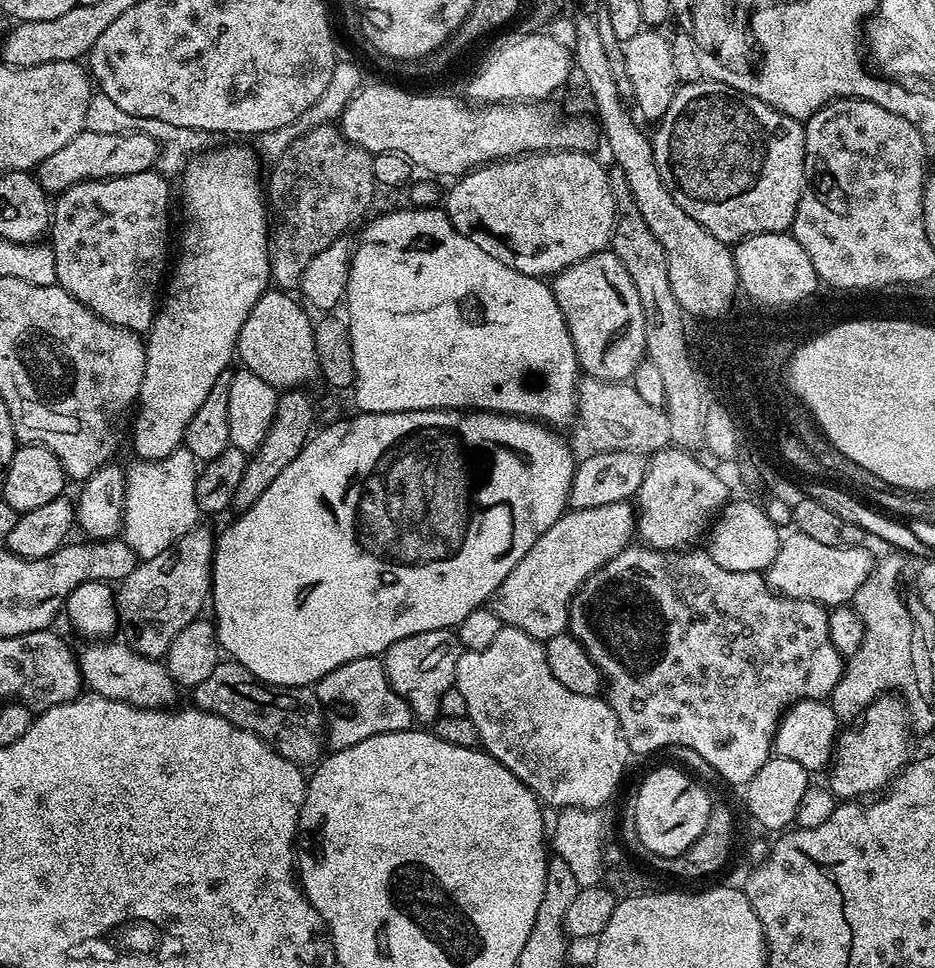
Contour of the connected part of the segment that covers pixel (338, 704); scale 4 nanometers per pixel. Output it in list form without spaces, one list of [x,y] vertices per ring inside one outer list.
[[[363,656],[330,670],[314,685],[315,699],[322,705],[326,725],[326,744],[332,752],[341,752],[371,736],[387,732],[407,732],[414,717],[408,703],[388,685],[379,659]]]

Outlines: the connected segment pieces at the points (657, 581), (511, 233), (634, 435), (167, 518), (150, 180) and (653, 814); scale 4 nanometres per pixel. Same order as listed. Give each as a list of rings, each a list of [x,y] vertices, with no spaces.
[[[648,546],[632,547],[625,547],[624,551],[608,561],[603,568],[597,568],[596,573],[584,581],[579,592],[572,597],[572,605],[568,607],[567,631],[584,647],[603,683],[604,680],[608,683],[608,705],[618,718],[624,743],[633,753],[656,752],[659,748],[668,750],[673,744],[681,744],[696,750],[711,766],[713,773],[717,777],[720,775],[726,783],[746,786],[773,755],[776,726],[785,709],[798,700],[831,697],[834,686],[844,675],[846,660],[838,649],[833,648],[828,638],[828,612],[825,605],[815,604],[813,600],[785,598],[769,588],[767,579],[759,571],[736,573],[722,569],[704,550],[679,552],[653,550]]]
[[[549,150],[483,164],[481,168],[464,173],[453,183],[456,185],[449,190],[446,205],[448,221],[463,236],[475,237],[476,232],[485,232],[490,239],[497,240],[501,245],[489,243],[488,253],[503,257],[505,248],[512,255],[512,267],[522,274],[551,277],[560,269],[609,247],[616,225],[616,203],[608,181],[609,169],[603,168],[594,157],[586,152]]]
[[[585,375],[578,384],[578,420],[584,423],[584,428],[588,431],[588,440],[593,444],[591,447],[597,452],[655,454],[673,443],[667,412],[646,402],[632,382],[597,380],[594,376]]]
[[[181,446],[161,460],[140,460],[124,480],[122,539],[140,560],[169,551],[192,528],[202,513],[194,498],[198,462]]]
[[[156,170],[129,176],[109,176],[103,180],[84,180],[55,197],[54,228],[55,224],[54,249],[59,287],[67,290],[96,315],[109,320],[117,328],[128,328],[137,334],[147,333],[151,329],[152,318],[158,311],[158,297],[166,280],[164,267],[168,264],[167,182]]]
[[[676,766],[678,768],[656,768],[644,781],[640,784],[640,789],[634,793],[634,799],[637,804],[637,830],[638,838],[640,839],[640,847],[644,852],[648,851],[648,854],[652,856],[681,856],[688,847],[695,842],[702,834],[702,830],[706,830],[706,822],[710,818],[712,813],[712,805],[714,803],[713,797],[708,797],[708,792],[703,788],[701,781],[699,779],[693,778],[683,767]]]

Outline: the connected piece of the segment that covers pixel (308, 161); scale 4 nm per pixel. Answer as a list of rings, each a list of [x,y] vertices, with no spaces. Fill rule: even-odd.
[[[335,123],[317,124],[308,132],[302,133],[292,145],[275,157],[272,177],[266,180],[266,200],[271,211],[280,219],[280,225],[275,225],[270,236],[270,259],[272,261],[272,280],[281,289],[292,290],[299,285],[302,274],[314,258],[326,246],[345,235],[344,231],[363,214],[372,200],[372,191],[377,191],[378,185],[374,178],[372,165],[373,153],[367,152],[357,144],[352,144],[344,137]]]

